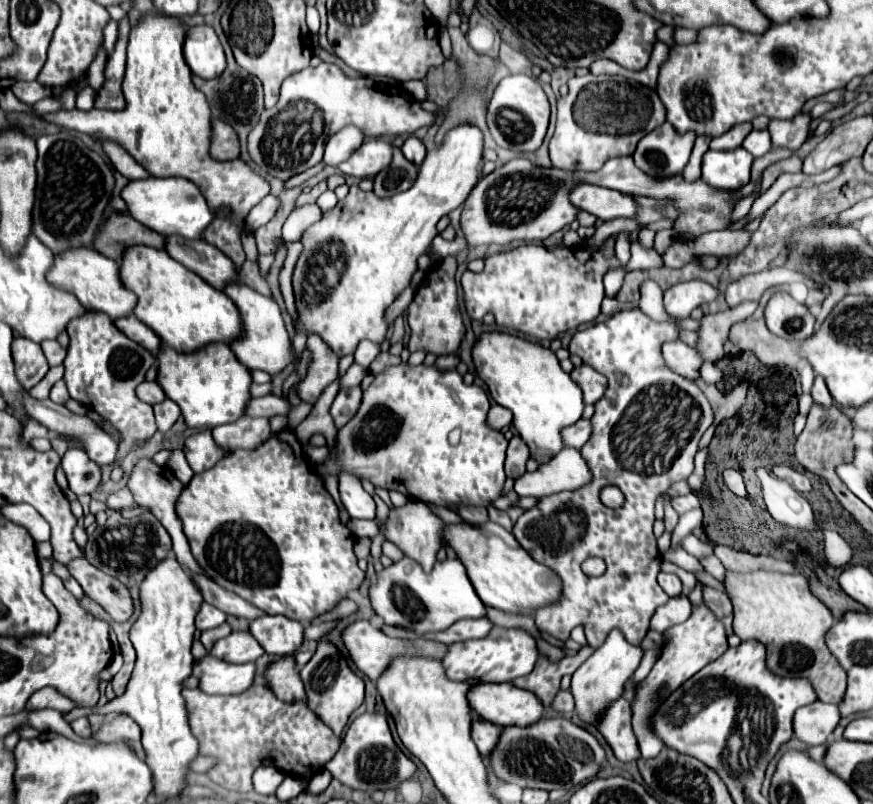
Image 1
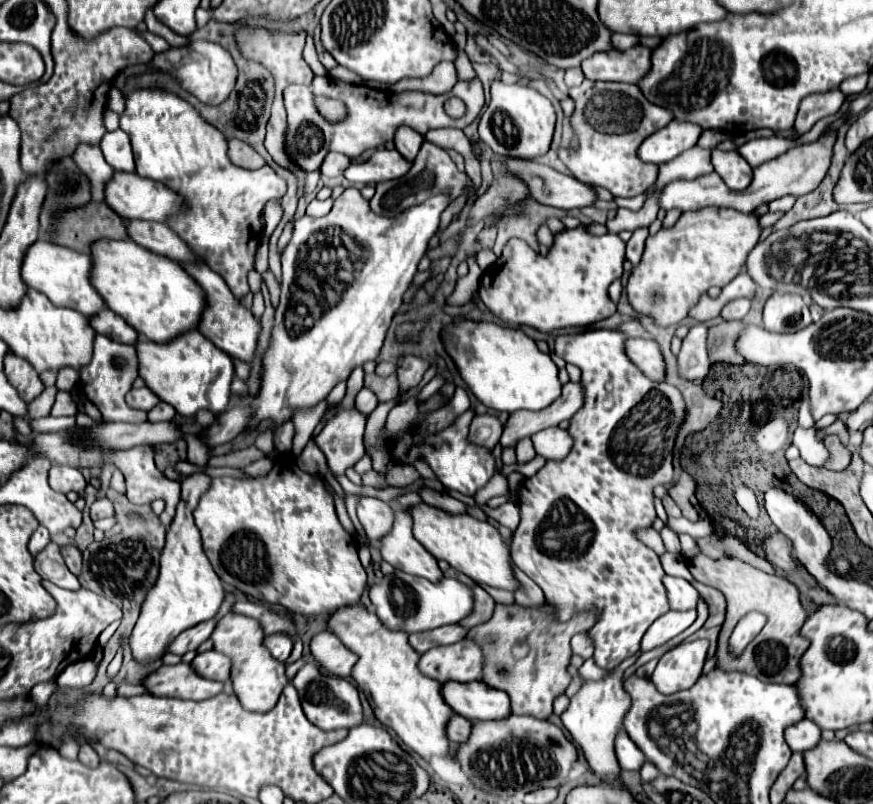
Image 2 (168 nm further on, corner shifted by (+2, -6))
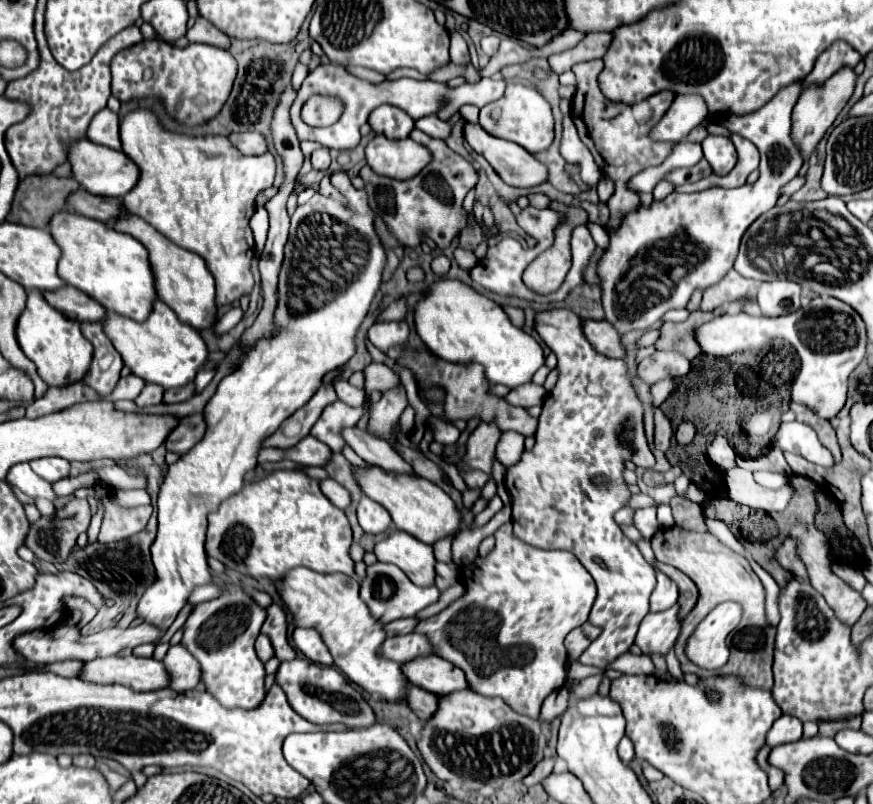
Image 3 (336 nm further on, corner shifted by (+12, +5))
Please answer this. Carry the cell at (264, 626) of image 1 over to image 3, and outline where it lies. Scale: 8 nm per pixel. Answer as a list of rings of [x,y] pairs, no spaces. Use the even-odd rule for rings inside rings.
[[[260,634],[256,638],[256,654],[260,656],[262,662],[266,662],[266,660],[270,660],[274,656],[274,648],[272,648],[272,644],[270,644],[270,640],[268,640],[266,634]]]

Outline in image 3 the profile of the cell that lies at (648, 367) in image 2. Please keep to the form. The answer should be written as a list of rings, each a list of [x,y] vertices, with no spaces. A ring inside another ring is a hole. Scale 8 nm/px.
[[[584,320],[584,334],[596,352],[600,352],[608,358],[624,358],[626,356],[622,336],[606,320],[600,320],[600,322]]]

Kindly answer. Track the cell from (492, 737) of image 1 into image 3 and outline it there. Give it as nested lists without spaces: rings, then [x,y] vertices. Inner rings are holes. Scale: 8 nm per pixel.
[[[412,686],[410,692],[408,692],[408,704],[416,712],[418,718],[428,722],[438,710],[438,696],[432,694],[432,692],[426,692],[426,690],[420,690],[420,688]]]

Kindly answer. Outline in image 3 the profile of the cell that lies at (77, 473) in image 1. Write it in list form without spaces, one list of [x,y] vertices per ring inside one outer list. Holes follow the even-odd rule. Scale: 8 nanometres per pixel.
[[[40,458],[32,460],[30,466],[40,478],[48,482],[58,482],[70,474],[70,462],[64,458]]]

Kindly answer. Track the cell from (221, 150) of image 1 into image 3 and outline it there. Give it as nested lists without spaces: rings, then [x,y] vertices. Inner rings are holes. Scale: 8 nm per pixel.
[[[244,132],[244,134],[230,134],[228,140],[232,142],[234,148],[238,148],[242,154],[254,156],[254,154],[264,154],[266,148],[266,140],[258,134],[258,132]]]

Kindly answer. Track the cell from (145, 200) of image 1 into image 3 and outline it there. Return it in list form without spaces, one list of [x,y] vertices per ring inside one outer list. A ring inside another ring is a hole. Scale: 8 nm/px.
[[[80,140],[78,144],[72,144],[68,162],[72,164],[74,178],[80,182],[80,186],[96,196],[112,196],[112,198],[126,196],[140,180],[140,168],[124,152],[92,144],[90,140]]]

